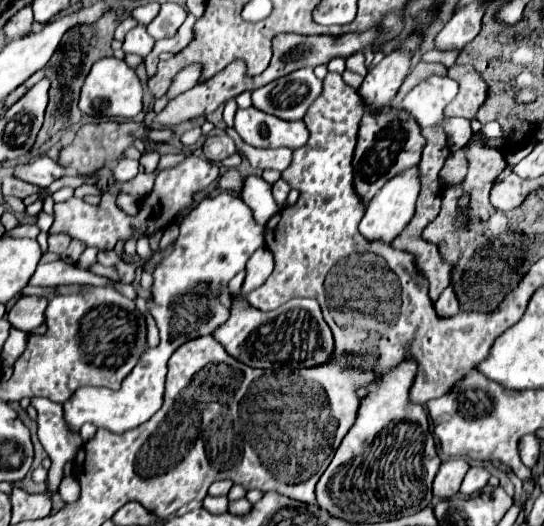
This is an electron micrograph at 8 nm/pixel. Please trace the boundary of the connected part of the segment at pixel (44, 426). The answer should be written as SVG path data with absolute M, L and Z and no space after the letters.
M32 397L32 407L38 411L38 437L52 459L50 471L62 471L64 465L74 459L82 445L78 433L70 433L62 419L62 405L50 399Z

